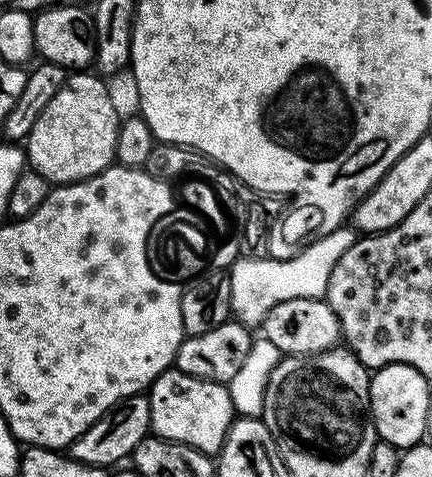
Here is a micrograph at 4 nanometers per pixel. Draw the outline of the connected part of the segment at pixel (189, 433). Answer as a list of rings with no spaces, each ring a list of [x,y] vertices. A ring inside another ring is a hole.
[[[171,369],[160,373],[148,388],[151,405],[150,431],[157,438],[183,443],[214,457],[221,451],[226,434],[236,418],[227,384],[188,377],[188,373]]]

